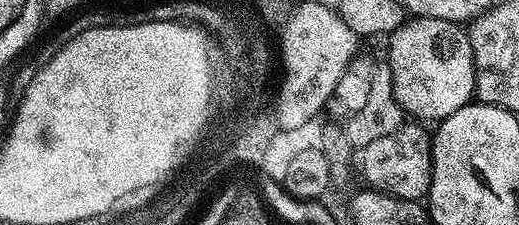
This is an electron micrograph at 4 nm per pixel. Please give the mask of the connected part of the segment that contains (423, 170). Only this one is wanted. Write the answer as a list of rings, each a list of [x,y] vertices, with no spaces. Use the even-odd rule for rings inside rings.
[[[402,122],[399,130],[378,138],[371,146],[360,149],[359,166],[370,189],[388,192],[400,200],[424,201],[429,195],[433,177],[433,138],[430,129],[421,122]]]

